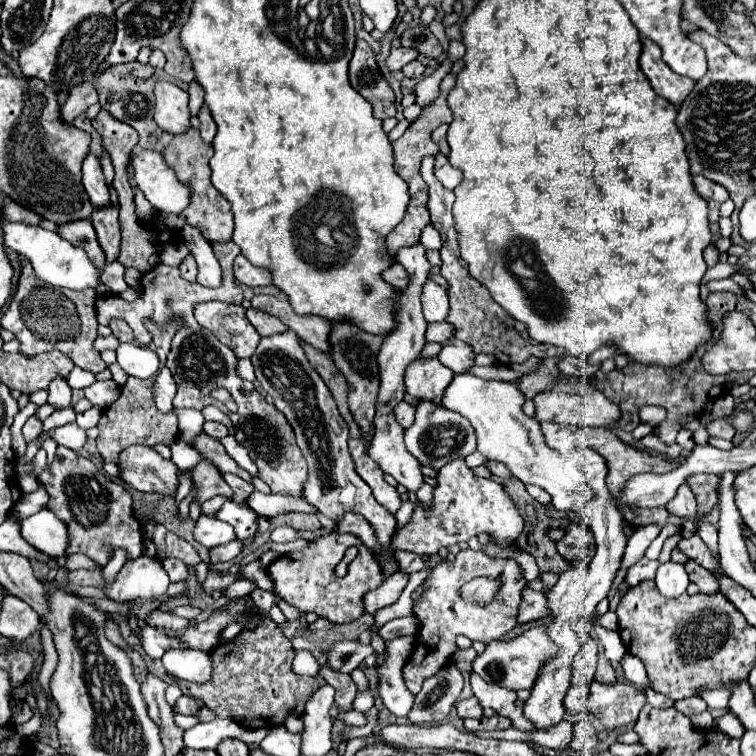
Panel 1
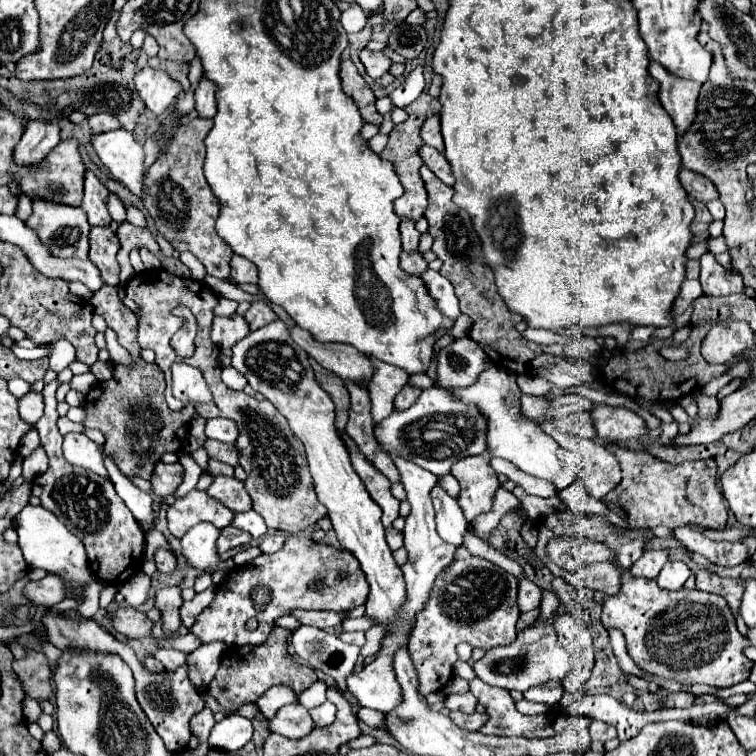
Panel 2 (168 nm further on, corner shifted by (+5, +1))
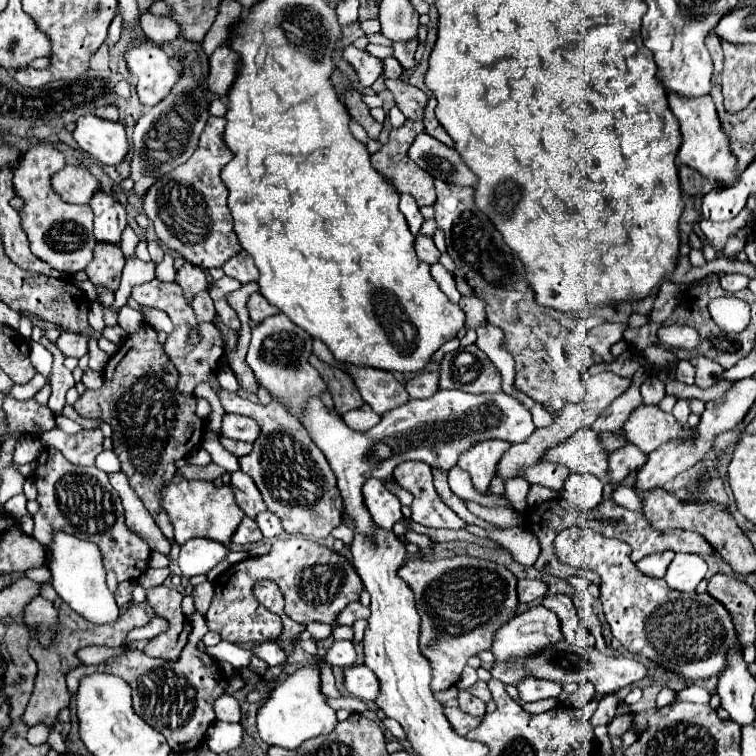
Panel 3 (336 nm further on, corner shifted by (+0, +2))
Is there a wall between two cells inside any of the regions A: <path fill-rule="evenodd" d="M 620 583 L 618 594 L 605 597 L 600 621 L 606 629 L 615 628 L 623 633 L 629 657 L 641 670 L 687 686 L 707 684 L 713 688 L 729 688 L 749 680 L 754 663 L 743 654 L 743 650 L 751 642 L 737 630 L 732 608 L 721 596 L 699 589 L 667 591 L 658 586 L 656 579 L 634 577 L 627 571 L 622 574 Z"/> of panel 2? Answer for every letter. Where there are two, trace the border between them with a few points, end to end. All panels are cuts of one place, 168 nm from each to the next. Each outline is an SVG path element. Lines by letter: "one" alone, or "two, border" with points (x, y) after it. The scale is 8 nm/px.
A: one

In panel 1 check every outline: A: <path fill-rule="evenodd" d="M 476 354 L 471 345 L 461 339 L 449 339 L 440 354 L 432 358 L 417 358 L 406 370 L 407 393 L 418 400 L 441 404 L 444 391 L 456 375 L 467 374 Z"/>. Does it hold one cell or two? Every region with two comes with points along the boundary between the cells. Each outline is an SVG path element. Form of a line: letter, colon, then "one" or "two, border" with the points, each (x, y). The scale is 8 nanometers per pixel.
A: two, border (437, 355), (437, 358), (456, 374)

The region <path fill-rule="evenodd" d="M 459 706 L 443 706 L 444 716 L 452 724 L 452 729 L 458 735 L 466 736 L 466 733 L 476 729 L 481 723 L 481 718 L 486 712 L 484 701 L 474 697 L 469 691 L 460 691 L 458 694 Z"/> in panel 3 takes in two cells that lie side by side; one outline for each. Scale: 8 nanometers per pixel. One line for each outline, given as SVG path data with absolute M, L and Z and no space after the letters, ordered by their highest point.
M460 691L457 699L459 708L471 717L482 718L487 714L484 701L474 697L469 691Z
M443 706L444 716L447 716L448 722L452 724L452 729L458 735L466 736L466 733L476 729L481 723L481 718L471 717L468 713L464 713L459 706L446 707Z

